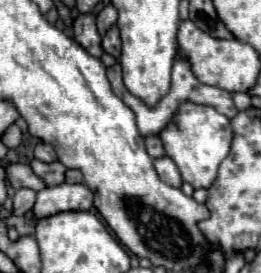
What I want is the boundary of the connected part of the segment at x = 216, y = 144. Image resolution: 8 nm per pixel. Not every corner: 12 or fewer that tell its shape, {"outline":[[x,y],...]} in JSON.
{"outline":[[186,101],[160,133],[194,189],[230,151],[228,117]]}

